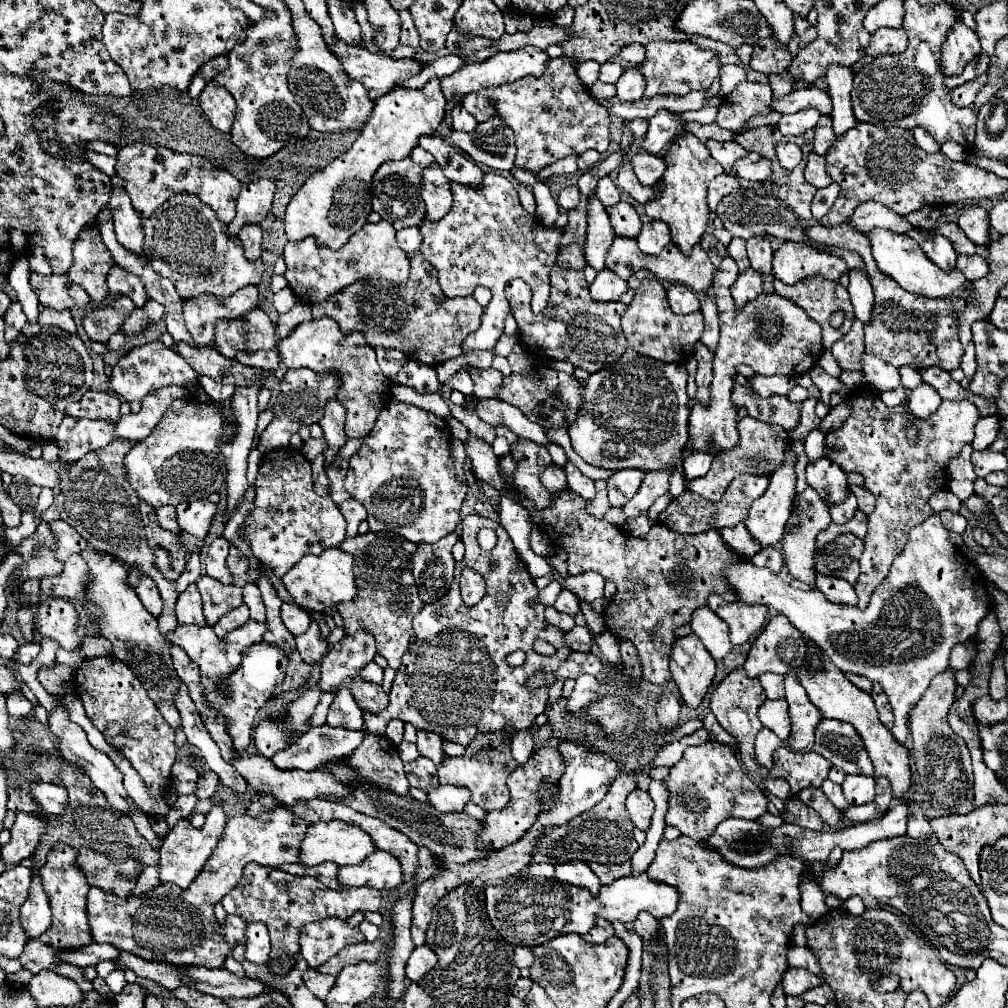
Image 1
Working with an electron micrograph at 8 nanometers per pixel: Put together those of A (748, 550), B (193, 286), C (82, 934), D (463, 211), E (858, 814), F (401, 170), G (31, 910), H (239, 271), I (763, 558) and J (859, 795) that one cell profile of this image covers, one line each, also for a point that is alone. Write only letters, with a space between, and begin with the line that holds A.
A
B H
C
D
E
F
G
I
J

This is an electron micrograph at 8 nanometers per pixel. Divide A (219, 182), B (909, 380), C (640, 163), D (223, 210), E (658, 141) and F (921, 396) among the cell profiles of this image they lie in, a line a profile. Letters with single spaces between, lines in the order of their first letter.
A D
B
C
E
F

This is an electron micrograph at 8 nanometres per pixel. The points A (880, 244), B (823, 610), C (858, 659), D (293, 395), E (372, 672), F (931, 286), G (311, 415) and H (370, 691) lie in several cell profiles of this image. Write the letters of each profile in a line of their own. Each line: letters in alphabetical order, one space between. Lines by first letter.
A F
B C
D G
E
H

